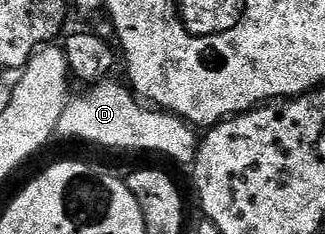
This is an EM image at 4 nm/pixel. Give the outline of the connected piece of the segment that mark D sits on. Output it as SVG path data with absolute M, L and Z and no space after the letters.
M108 78L100 83L92 84L86 89L84 96L68 99L67 109L61 114L57 132L61 137L68 136L71 140L84 140L87 144L100 144L103 148L132 148L135 152L160 152L179 164L194 165L197 151L196 129L188 124L182 116L174 116L172 112L152 110L144 101L135 95L126 83L114 84Z

